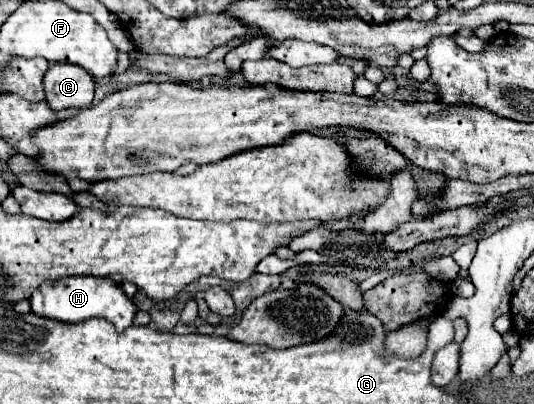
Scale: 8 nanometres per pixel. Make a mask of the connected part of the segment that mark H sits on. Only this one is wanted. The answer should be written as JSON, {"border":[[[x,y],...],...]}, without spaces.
{"border":[[[72,276],[72,278],[64,278],[64,280],[56,282],[56,284],[46,284],[32,294],[30,306],[36,316],[66,322],[66,324],[78,324],[78,322],[84,322],[90,318],[104,318],[110,324],[114,324],[114,328],[118,332],[132,326],[132,318],[136,312],[134,302],[122,292],[122,288],[118,284],[100,280],[100,278],[92,278],[92,276]]]}

